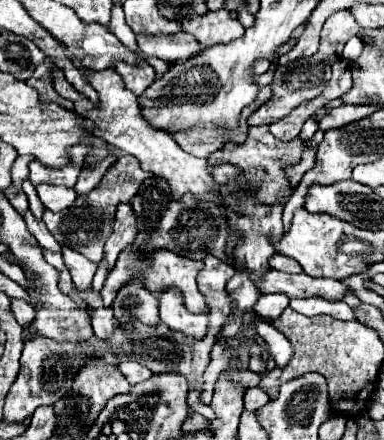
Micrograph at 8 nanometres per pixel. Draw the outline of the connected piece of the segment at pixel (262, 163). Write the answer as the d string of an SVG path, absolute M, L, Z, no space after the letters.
M265 124L265 126L251 128L249 134L247 134L247 140L243 144L227 142L217 154L209 154L207 156L207 162L209 162L209 166L217 166L217 162L229 162L229 164L235 164L235 166L243 168L245 176L255 184L257 196L261 198L261 202L273 204L275 200L279 200L283 196L289 196L293 192L291 186L289 186L289 182L287 182L287 176L283 172L283 166L285 164L297 164L299 158L301 158L301 152L305 150L305 146L317 148L321 140L323 140L323 132L317 130L309 142L301 142L299 136L293 138L293 140L289 140L289 142L283 142L283 140L275 138L269 132L269 126Z

